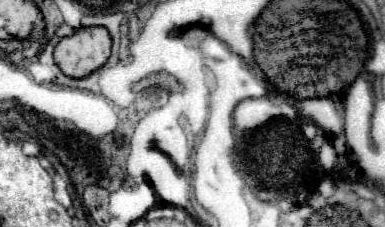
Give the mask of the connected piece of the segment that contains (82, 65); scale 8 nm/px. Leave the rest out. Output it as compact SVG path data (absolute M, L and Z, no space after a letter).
M80 28L58 42L54 60L70 78L84 78L102 68L110 56L110 34L106 28Z

